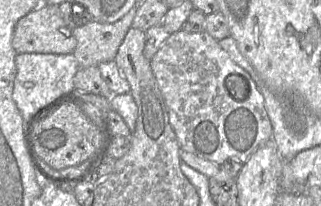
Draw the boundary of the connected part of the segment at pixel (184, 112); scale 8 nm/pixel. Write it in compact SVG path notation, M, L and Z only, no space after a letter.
M206 31L170 34L152 58L151 68L181 150L221 165L226 160L244 163L259 148L273 143L271 121L257 84Z

